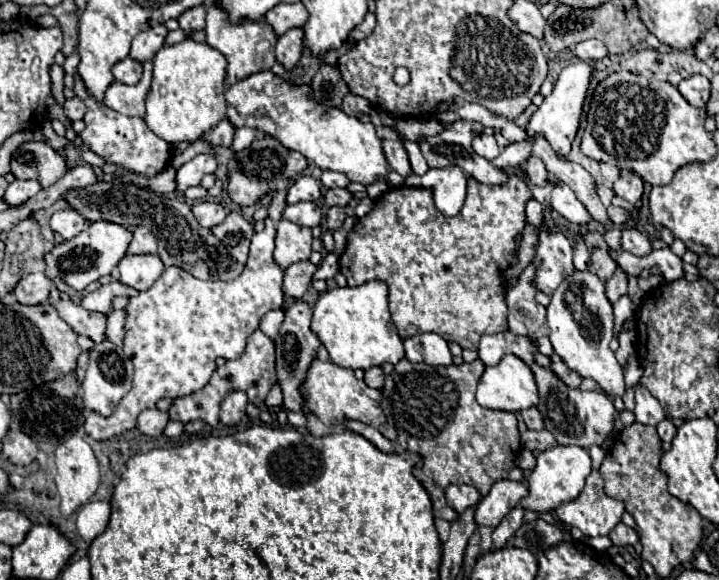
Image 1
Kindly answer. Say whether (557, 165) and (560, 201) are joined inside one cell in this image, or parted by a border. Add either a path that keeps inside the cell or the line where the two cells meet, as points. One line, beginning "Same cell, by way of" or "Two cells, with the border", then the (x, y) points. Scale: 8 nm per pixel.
Two cells, with the border (559, 181), (571, 187), (575, 195), (577, 195), (577, 199), (585, 205), (592, 218)

